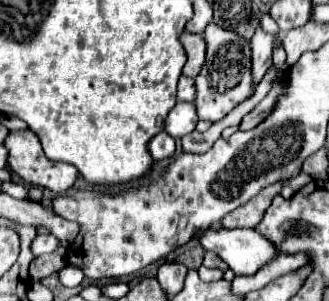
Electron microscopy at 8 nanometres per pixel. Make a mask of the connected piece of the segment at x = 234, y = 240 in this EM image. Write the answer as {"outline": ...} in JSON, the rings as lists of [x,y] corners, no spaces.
{"outline":[[[202,229],[196,233],[196,239],[206,251],[220,255],[236,275],[252,275],[262,263],[278,255],[272,243],[254,229]]]}

